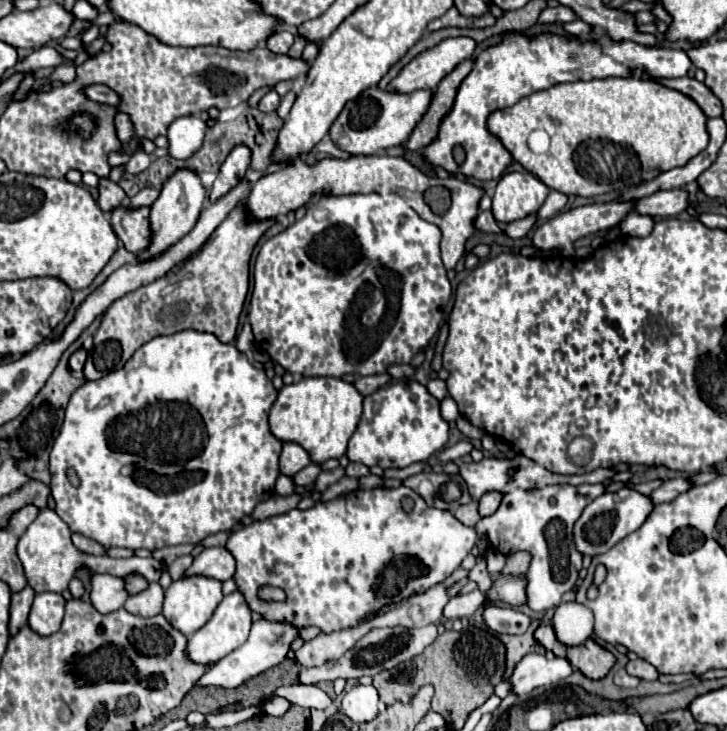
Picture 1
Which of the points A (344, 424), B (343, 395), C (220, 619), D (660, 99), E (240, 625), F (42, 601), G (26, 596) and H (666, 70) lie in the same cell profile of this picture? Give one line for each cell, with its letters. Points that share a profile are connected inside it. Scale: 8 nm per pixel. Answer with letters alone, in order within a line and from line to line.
A B
C E
D
F
G
H

